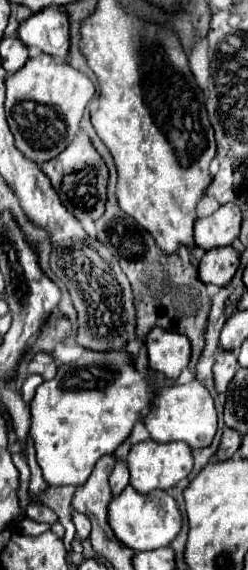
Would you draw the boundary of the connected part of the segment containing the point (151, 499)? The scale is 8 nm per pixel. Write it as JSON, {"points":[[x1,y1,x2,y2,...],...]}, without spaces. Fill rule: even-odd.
{"points":[[127,485,125,491,109,503,109,525,121,543,139,553,169,547,183,527,183,517,175,499,167,491,149,491,143,495]]}

